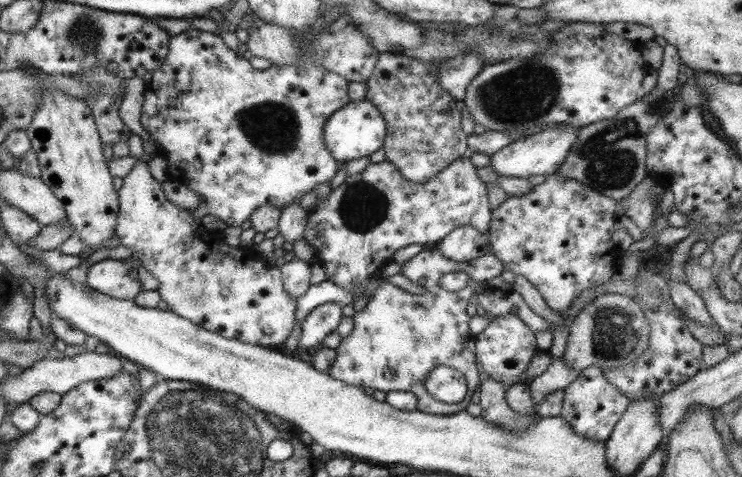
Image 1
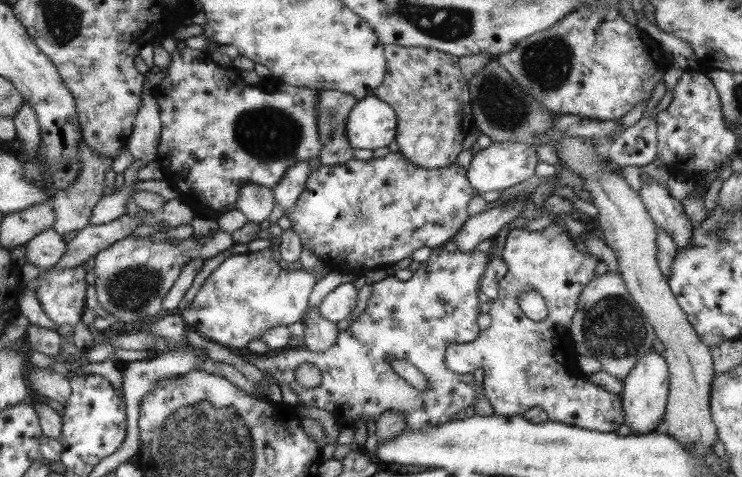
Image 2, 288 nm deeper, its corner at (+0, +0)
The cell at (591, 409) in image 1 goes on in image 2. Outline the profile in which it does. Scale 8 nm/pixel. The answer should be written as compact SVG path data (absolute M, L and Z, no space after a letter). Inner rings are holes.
M547 226L537 232L527 230L509 230L501 238L501 260L507 266L507 274L497 284L497 298L491 302L489 316L491 326L485 332L479 332L479 336L471 344L449 344L445 348L445 364L449 370L457 374L473 374L477 368L483 368L483 394L489 400L493 408L493 416L525 416L531 408L547 412L549 422L561 422L567 426L577 426L581 430L593 430L601 434L613 434L621 424L625 422L623 402L617 394L605 392L601 386L587 382L583 374L575 370L573 358L577 356L573 352L573 342L569 338L571 324L579 306L579 296L583 288L595 278L597 264L601 260L575 250L575 242L565 234L561 226ZM535 292L539 294L547 304L547 316L541 322L533 322L525 316L525 312L519 306L521 294Z

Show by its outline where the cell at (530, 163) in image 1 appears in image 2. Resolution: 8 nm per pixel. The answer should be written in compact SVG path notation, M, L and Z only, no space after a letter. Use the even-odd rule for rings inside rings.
M493 142L485 150L479 150L473 154L471 164L467 168L467 182L477 194L493 192L493 190L505 190L509 186L515 186L523 180L529 180L535 174L535 166L539 164L535 156L533 144L519 144L519 142Z

